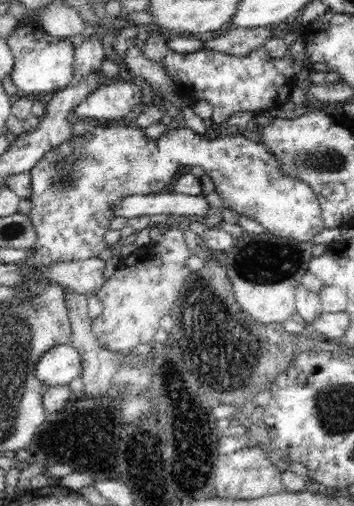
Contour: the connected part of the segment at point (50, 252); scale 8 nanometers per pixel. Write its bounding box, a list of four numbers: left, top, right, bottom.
[16,125,325,276]

